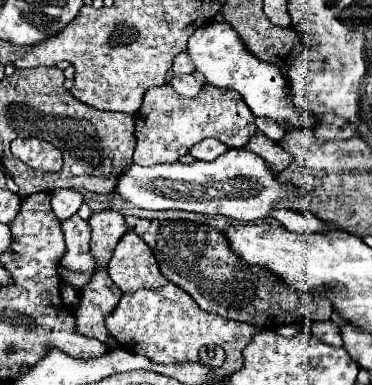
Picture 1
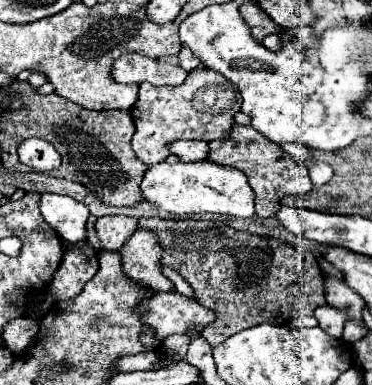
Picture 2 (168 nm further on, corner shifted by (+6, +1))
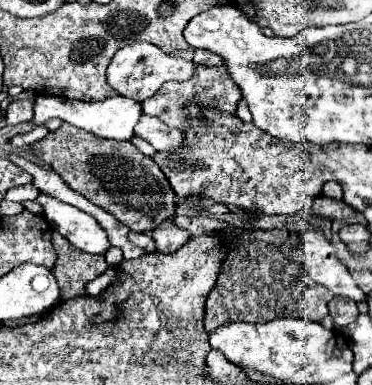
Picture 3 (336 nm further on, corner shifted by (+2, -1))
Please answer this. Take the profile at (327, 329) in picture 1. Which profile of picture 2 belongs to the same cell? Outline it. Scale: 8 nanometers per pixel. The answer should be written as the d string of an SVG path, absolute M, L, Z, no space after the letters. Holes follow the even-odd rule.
M321 305L315 309L315 317L319 321L319 325L333 337L341 337L343 335L343 323L347 321L347 315L345 311L341 309L335 309L331 305Z

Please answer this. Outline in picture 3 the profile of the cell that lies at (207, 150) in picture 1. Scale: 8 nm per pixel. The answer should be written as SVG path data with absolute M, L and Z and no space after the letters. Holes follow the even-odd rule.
M141 115L135 127L135 135L149 141L155 151L177 151L181 149L181 145L185 145L185 135L179 129L167 127L157 117Z

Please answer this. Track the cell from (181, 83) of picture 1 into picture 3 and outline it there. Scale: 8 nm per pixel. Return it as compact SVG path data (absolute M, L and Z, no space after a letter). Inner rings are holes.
M131 43L115 53L107 67L107 83L123 97L133 101L145 101L167 81L187 81L193 75L195 65L175 55L163 53L157 45L151 43Z

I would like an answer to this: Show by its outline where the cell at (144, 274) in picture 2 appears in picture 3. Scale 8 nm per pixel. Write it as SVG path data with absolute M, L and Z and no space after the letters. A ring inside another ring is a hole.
M163 221L157 229L151 231L151 237L159 253L175 253L181 249L181 245L185 245L185 241L189 241L189 233L179 229L173 221Z

